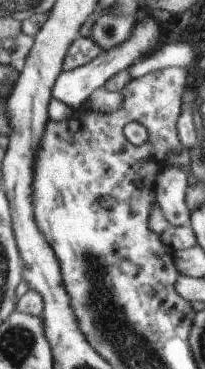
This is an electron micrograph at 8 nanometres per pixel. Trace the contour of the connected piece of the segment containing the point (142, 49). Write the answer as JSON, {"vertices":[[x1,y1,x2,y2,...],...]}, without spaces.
{"vertices":[[146,18,139,23,137,22,133,26,131,36,128,39,124,39,120,45,106,51,102,50,100,56,90,63,70,71,62,70,55,81,54,87,51,89,51,98,61,103,65,110,68,111,72,108,83,107,84,102,87,102,88,98,98,88,103,87,119,71,127,69,133,63,140,64,142,58,146,56,145,53,157,43,159,34,160,30,158,30,158,26,156,26,156,22,152,18]]}

